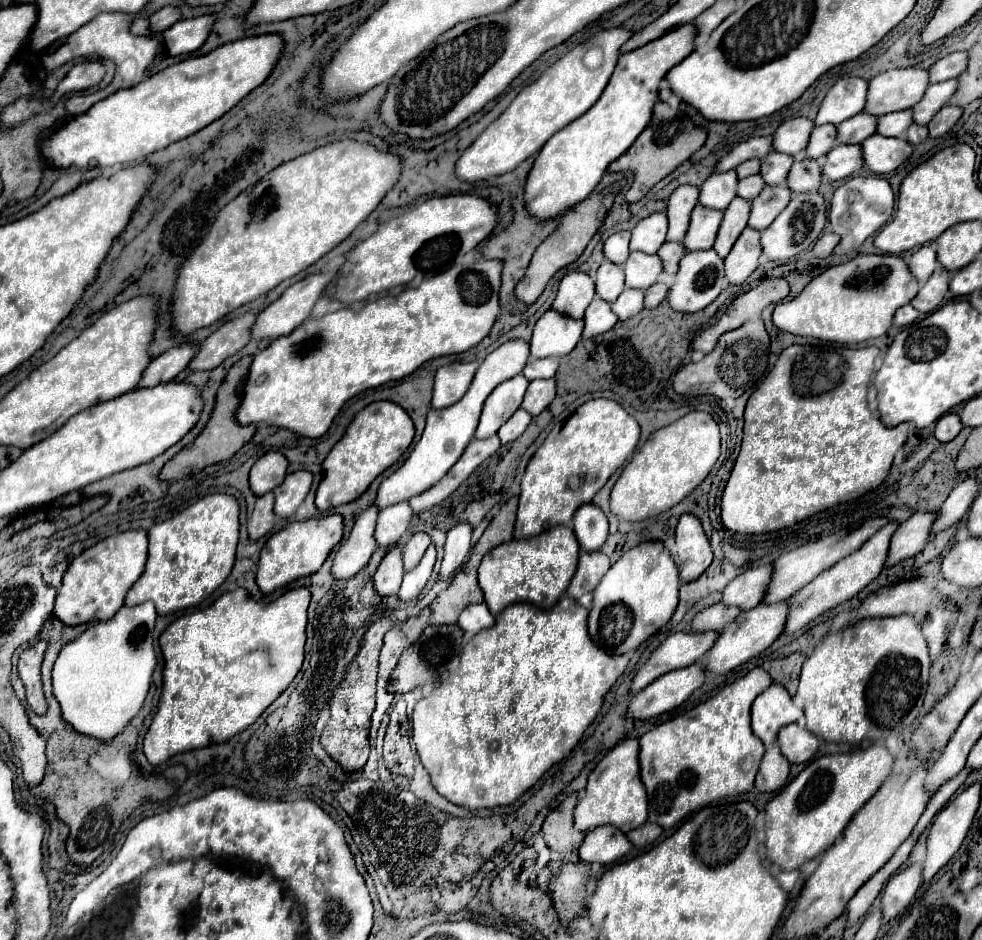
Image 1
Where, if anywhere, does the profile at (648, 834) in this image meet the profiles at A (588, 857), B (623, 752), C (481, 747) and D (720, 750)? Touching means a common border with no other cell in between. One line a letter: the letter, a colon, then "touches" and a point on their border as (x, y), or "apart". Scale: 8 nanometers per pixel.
A: touches (628, 839)
B: touches (636, 827)
C: apart
D: touches (656, 823)

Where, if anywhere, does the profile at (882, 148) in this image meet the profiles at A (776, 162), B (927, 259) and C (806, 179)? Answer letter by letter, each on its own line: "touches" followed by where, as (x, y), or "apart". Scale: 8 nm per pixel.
A: apart
B: apart
C: apart

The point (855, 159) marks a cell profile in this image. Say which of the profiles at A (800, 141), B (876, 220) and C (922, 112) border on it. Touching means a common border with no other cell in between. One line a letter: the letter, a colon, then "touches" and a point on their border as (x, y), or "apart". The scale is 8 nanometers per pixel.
A: apart
B: touches (849, 177)
C: apart

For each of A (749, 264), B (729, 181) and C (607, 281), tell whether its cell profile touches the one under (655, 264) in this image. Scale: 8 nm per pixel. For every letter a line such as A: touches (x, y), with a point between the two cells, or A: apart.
A: apart
B: apart
C: touches (624, 275)

